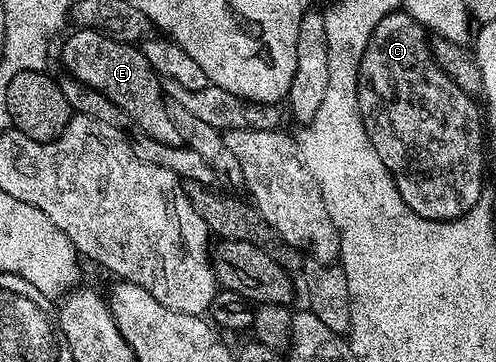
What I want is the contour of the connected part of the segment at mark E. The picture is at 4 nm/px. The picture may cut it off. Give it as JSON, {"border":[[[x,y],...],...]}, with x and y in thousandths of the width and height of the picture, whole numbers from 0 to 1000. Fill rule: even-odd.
{"border":[[[157,77],[147,88],[151,94],[135,91],[129,105],[121,171],[133,180],[131,202],[161,221],[177,243],[194,243],[194,254],[218,265],[218,276],[240,293],[286,370],[306,376],[306,387],[323,387],[323,398],[369,401],[355,343],[347,343],[339,320],[337,273],[327,257],[321,204],[306,188],[306,177],[298,177],[284,135],[258,116],[226,110],[198,83]]]}

